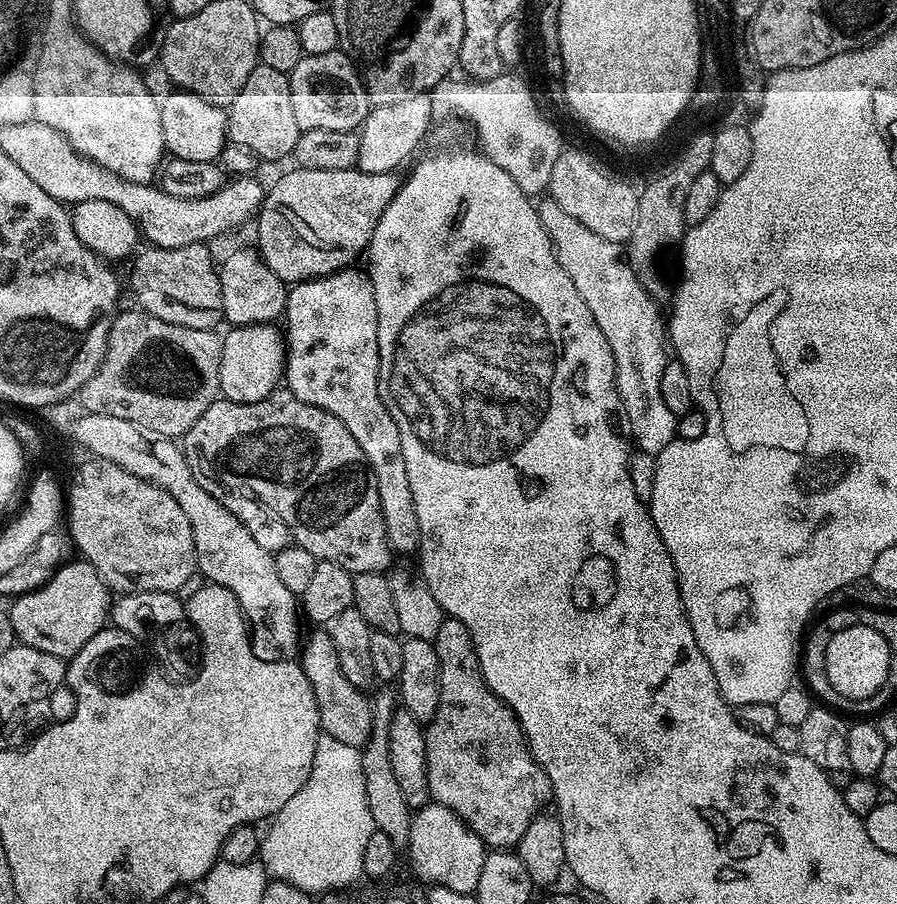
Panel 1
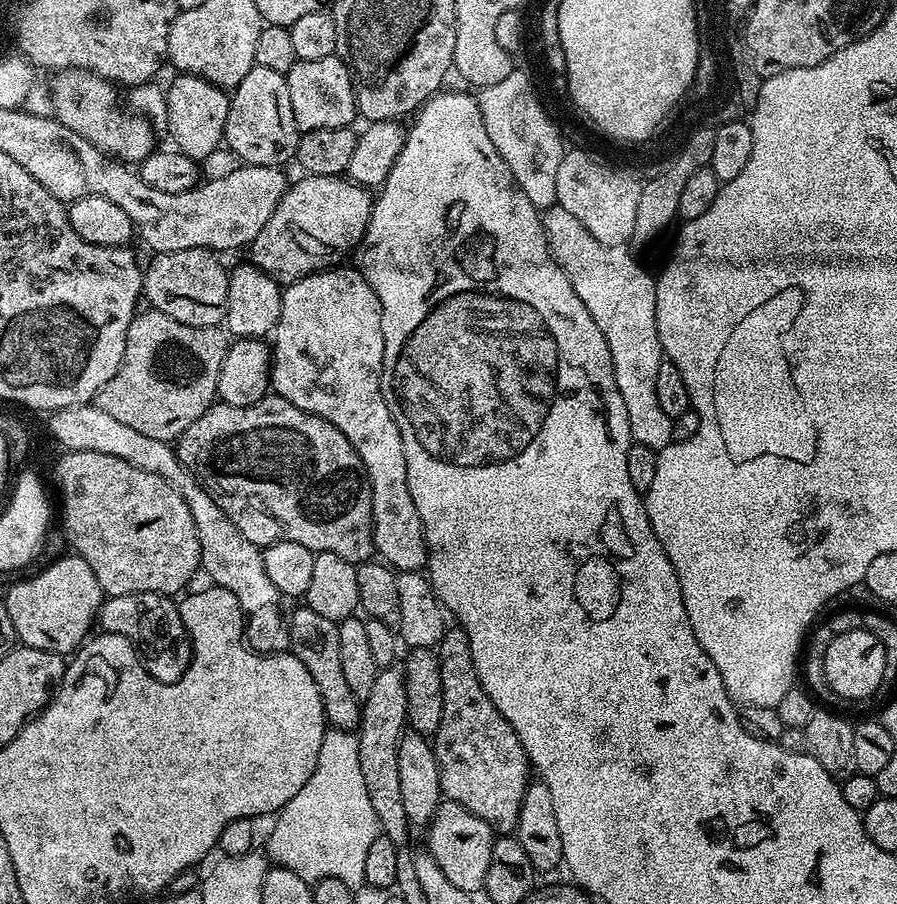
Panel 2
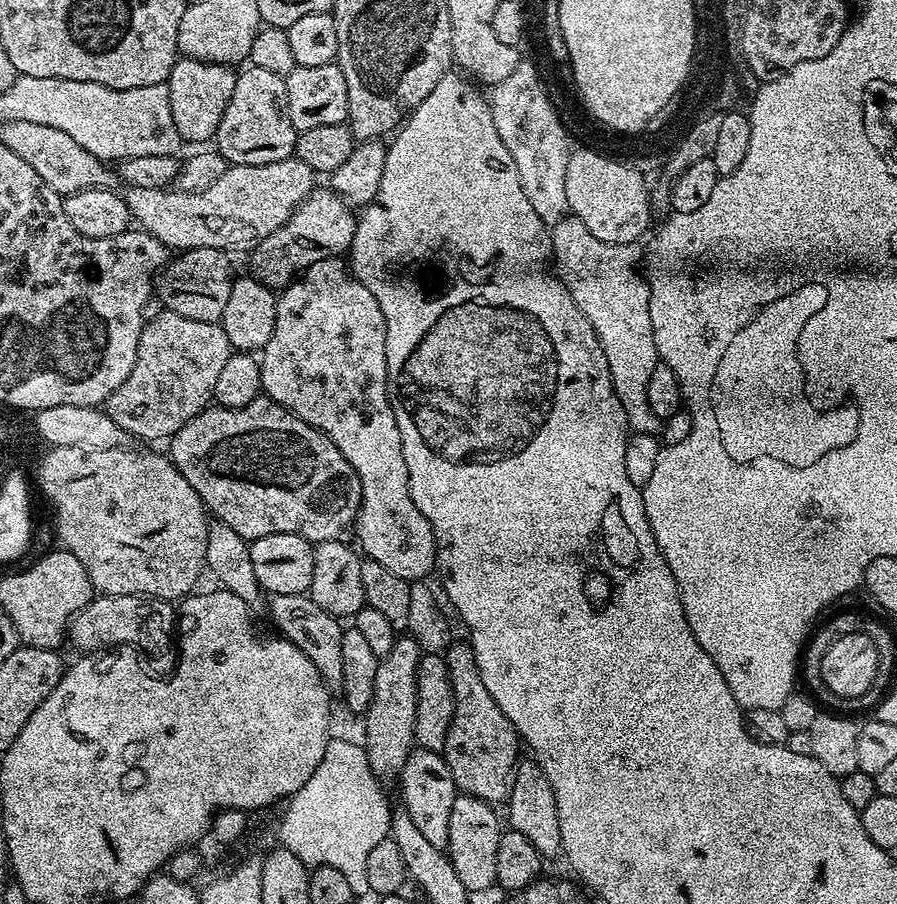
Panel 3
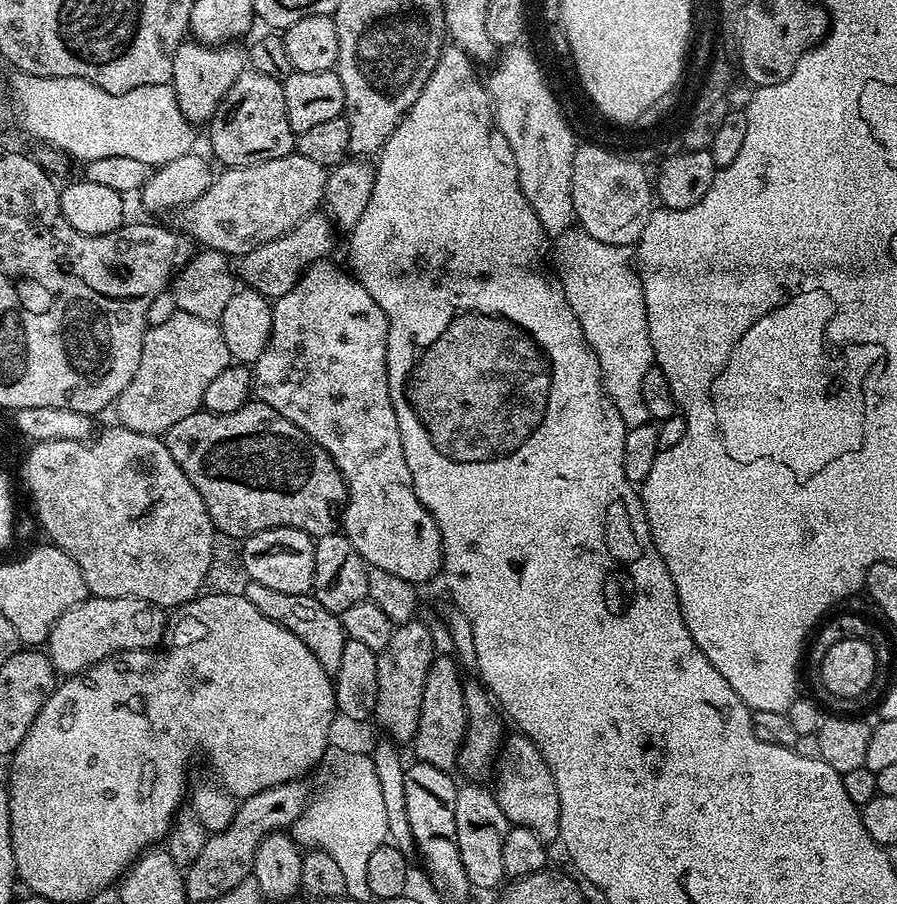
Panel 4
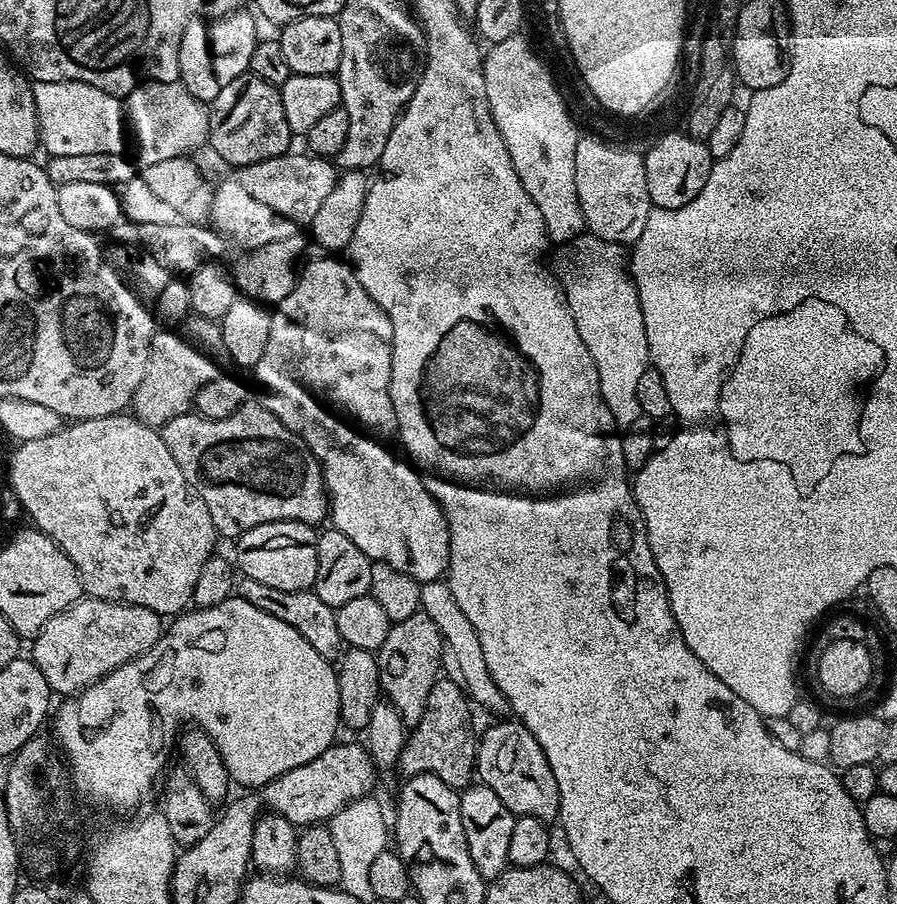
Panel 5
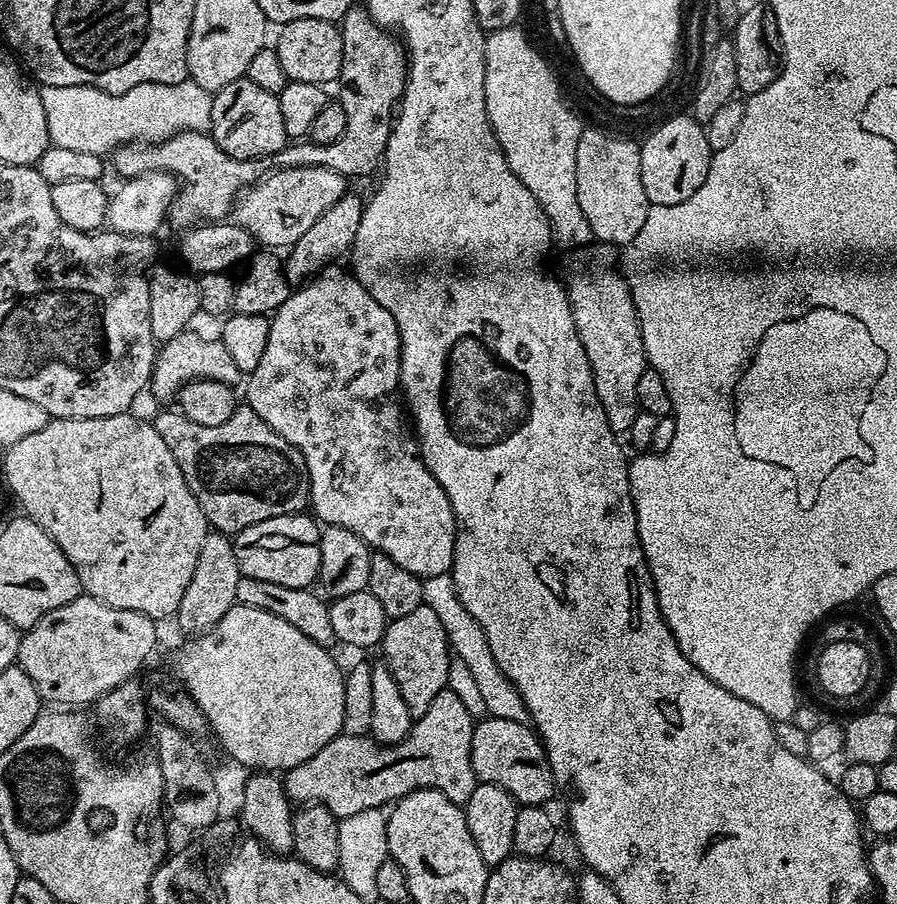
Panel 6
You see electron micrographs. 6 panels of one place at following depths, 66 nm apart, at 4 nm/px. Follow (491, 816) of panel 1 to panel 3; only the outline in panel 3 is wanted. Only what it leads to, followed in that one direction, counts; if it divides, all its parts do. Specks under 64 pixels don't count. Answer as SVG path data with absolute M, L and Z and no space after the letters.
M453 642L448 645L443 653L446 662L446 670L450 674L450 690L454 690L454 718L450 722L450 730L446 734L446 742L442 749L442 755L446 766L450 766L450 774L454 778L457 789L465 796L473 796L479 800L485 800L486 803L493 806L507 801L508 789L512 787L512 777L515 773L518 763L518 757L522 752L522 741L516 735L514 726L502 710L498 710L498 702L490 698L490 690L482 686L480 671L476 665L476 659L472 653L471 643Z

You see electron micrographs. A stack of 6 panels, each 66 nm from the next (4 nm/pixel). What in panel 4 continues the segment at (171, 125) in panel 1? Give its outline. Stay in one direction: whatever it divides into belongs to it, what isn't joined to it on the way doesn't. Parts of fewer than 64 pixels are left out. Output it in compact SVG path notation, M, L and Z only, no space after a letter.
M191 38L178 46L174 54L171 85L182 114L193 126L204 126L211 121L220 99L228 93L230 86L234 86L238 74L245 72L245 53L236 47L235 43L219 46L201 44Z

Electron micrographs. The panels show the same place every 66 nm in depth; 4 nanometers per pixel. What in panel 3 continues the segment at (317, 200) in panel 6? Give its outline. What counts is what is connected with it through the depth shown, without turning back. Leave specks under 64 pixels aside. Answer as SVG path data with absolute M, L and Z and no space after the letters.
M289 158L262 166L234 164L201 192L168 188L128 188L126 199L132 219L143 231L177 253L196 247L216 247L228 254L247 253L261 244L314 191L314 173L306 162Z

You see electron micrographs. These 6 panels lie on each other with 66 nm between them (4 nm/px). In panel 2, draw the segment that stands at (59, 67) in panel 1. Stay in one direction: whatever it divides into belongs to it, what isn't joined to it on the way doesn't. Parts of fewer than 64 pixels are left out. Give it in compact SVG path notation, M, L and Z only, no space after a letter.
M67 68L64 72L55 73L51 79L51 111L70 130L82 134L82 138L86 138L96 148L109 154L114 153L116 159L125 162L135 161L139 148L149 147L147 144L151 142L154 133L152 124L143 115L128 110L123 112L116 105L117 89L111 80L103 80L101 76L84 72L80 68Z

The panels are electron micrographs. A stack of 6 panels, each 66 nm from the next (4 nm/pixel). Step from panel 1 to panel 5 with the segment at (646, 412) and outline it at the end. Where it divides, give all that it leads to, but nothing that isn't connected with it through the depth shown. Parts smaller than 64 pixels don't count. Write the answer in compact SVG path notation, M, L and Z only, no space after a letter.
M585 234L559 245L555 251L551 267L564 292L574 326L578 326L578 334L586 342L590 358L594 358L600 393L614 422L626 430L642 415L638 406L638 381L646 374L650 361L642 306L638 302L636 283L626 267L625 249Z

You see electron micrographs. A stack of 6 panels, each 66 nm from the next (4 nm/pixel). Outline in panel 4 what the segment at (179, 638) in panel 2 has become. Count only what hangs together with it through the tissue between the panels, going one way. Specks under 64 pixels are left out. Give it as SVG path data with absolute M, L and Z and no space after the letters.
M92 596L82 601L78 606L66 610L58 622L50 630L46 641L46 655L52 667L61 677L75 676L77 672L83 672L92 664L104 660L107 656L115 656L117 652L135 652L137 650L152 650L156 643L163 641L166 636L166 612L165 609L151 604L145 600L139 600L133 596L126 598L102 598Z

